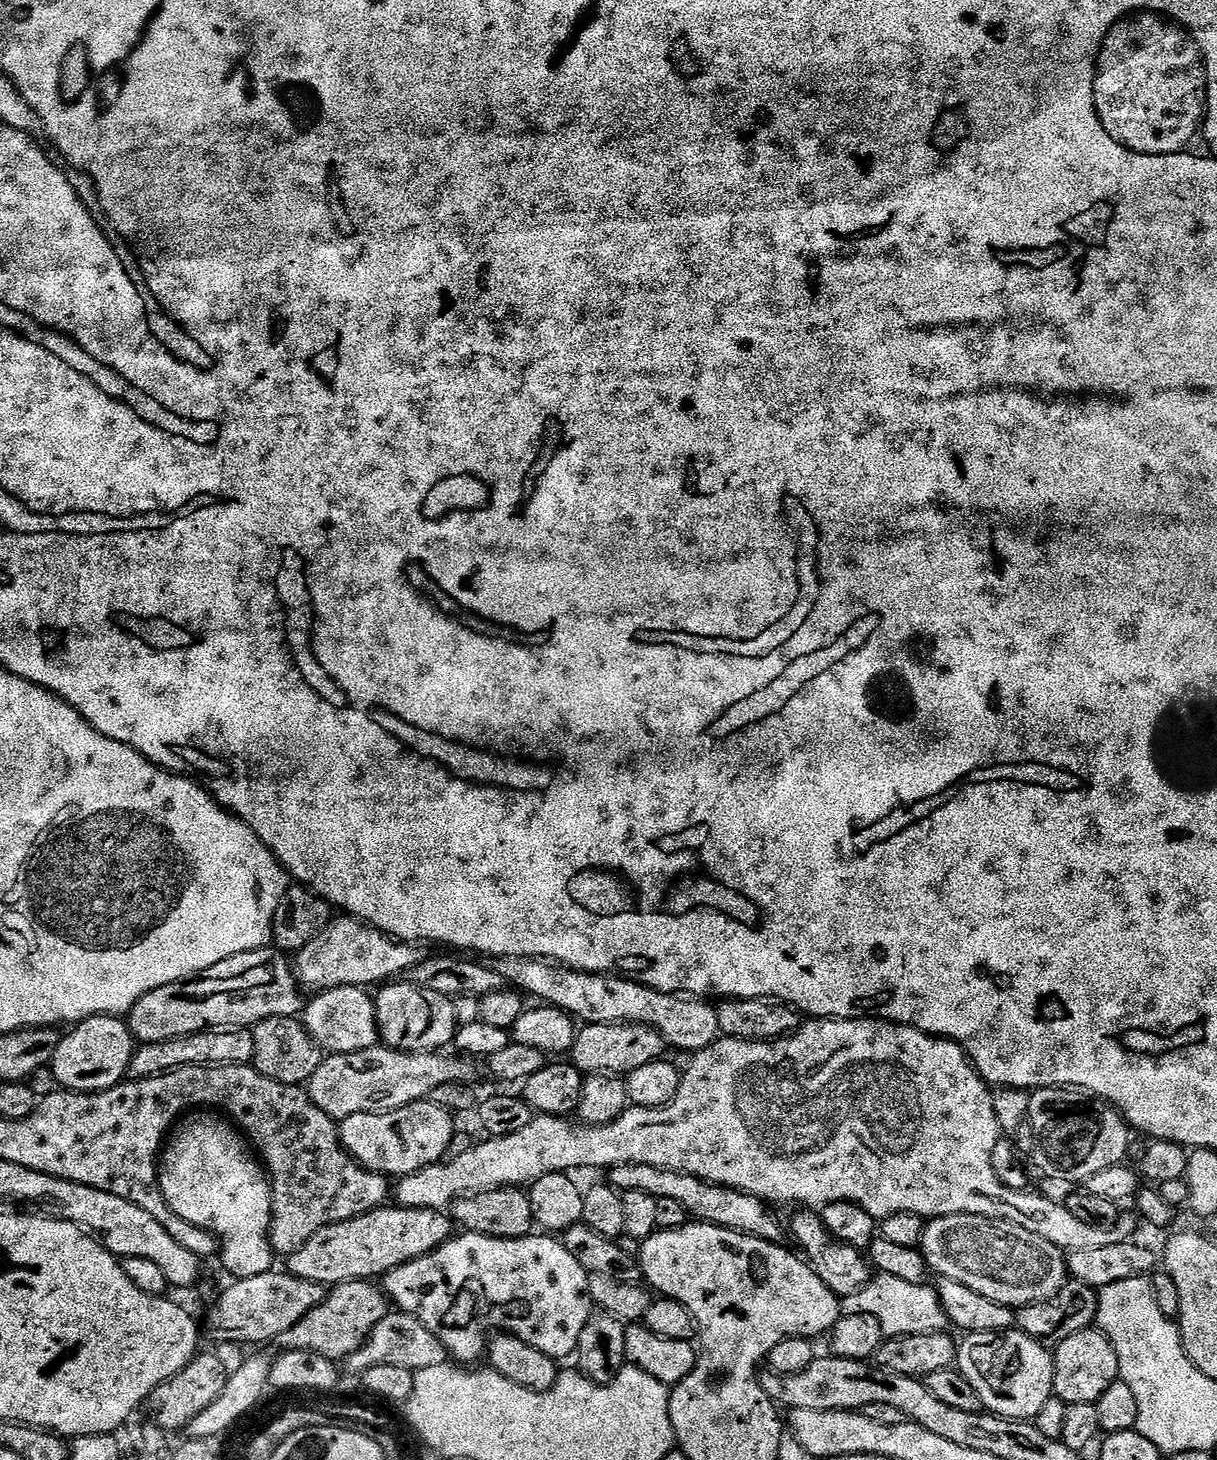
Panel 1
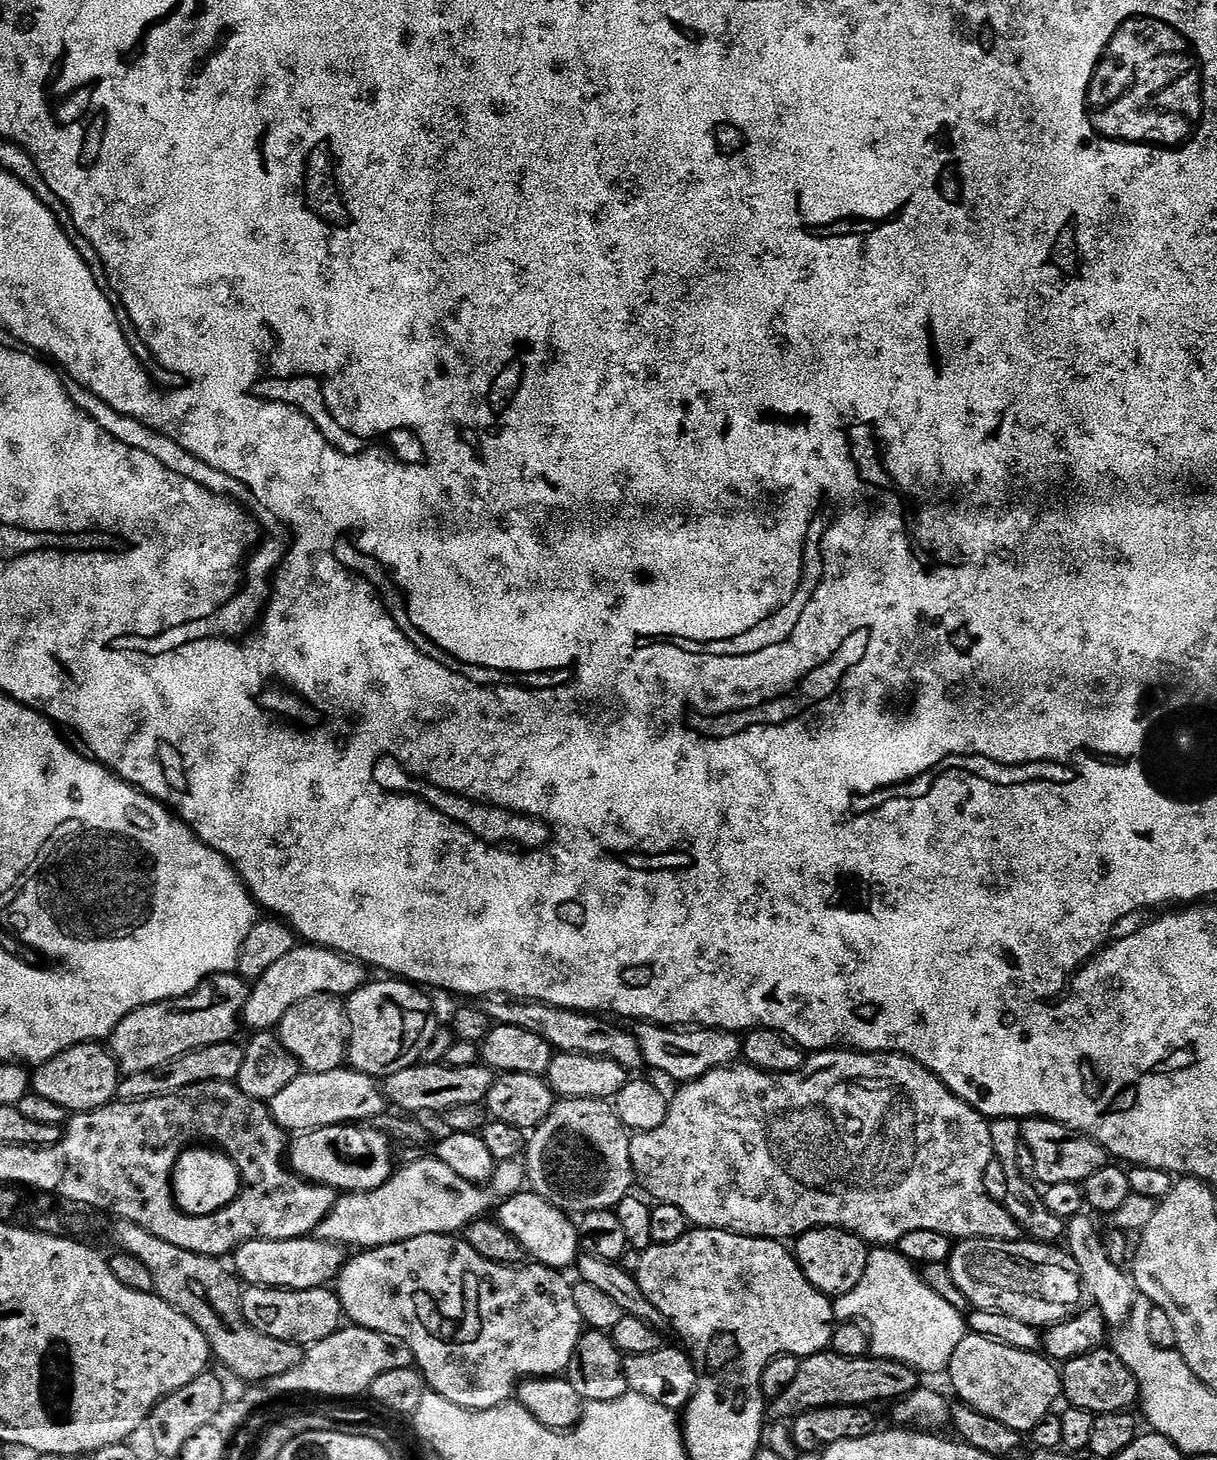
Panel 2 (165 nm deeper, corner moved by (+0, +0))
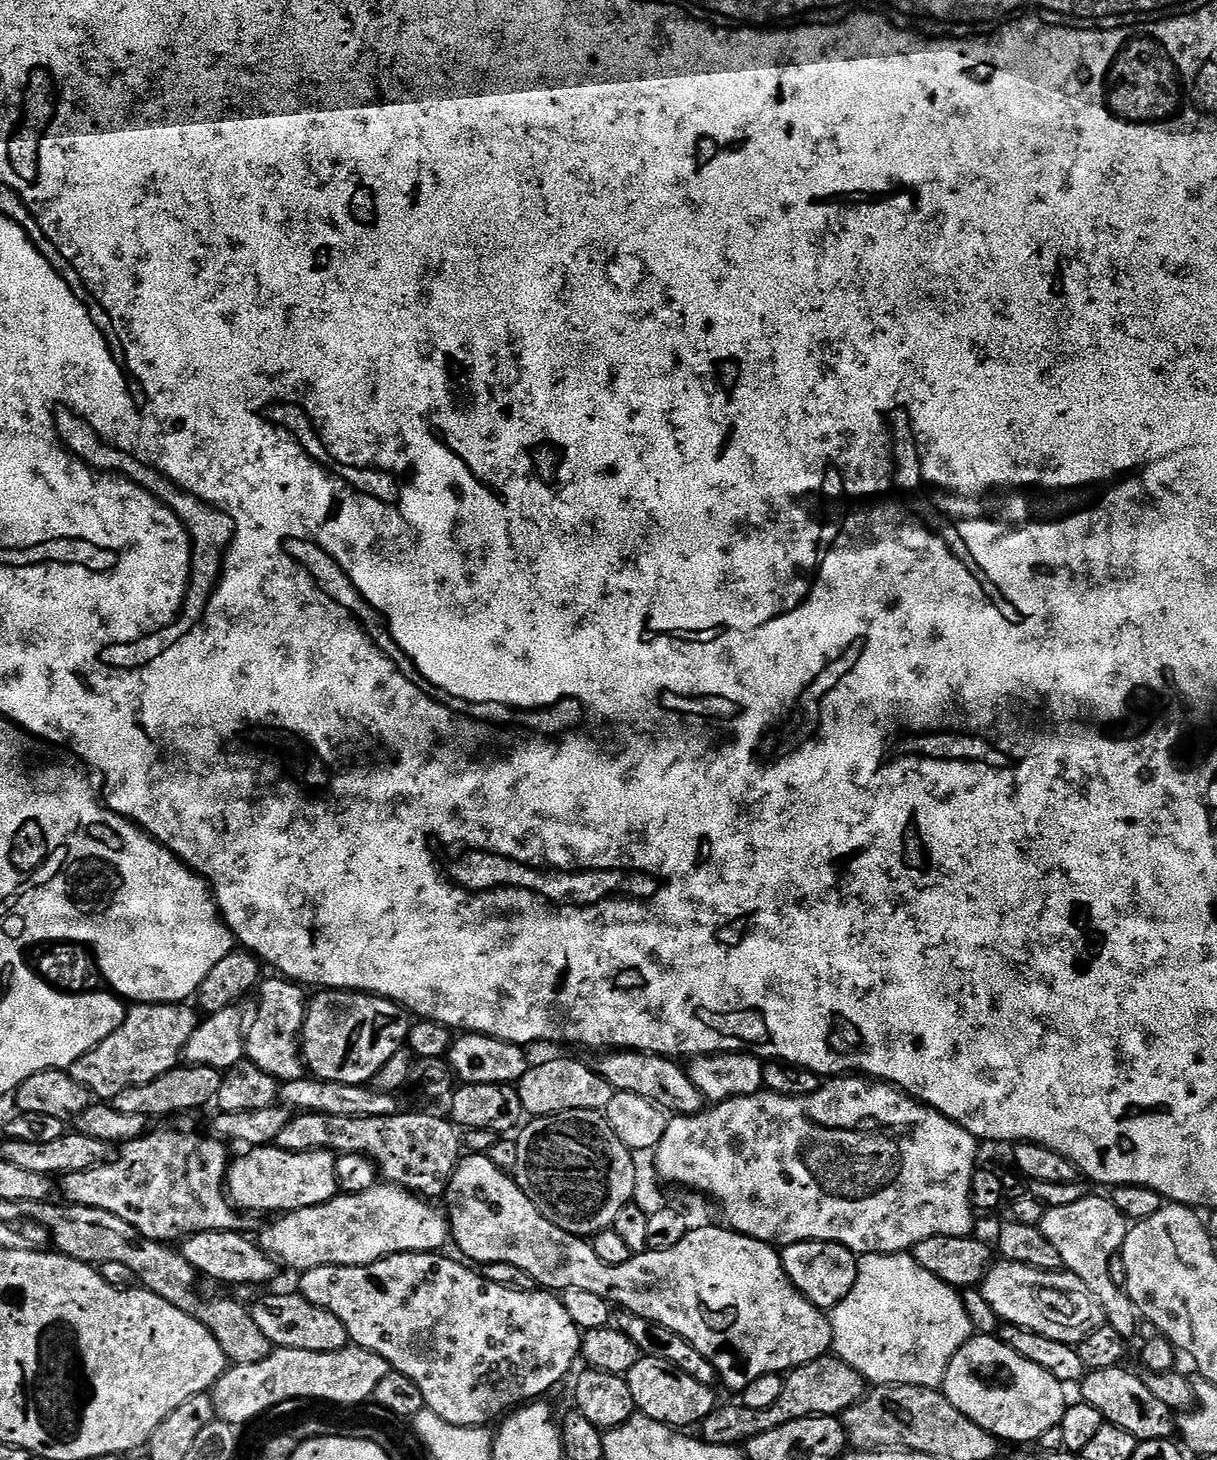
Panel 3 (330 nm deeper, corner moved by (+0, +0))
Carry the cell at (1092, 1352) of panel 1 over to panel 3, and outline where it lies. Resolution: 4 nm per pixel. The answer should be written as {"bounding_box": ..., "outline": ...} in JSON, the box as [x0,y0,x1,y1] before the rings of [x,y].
{"bounding_box":[1079,1366,1174,1442],"outline":[[[1117,1366],[1089,1371],[1084,1379],[1079,1381],[1079,1399],[1094,1406],[1094,1410],[1098,1410],[1098,1414],[1102,1414],[1107,1423],[1134,1434],[1137,1442],[1169,1439],[1174,1432],[1173,1410],[1166,1406],[1166,1402],[1158,1402],[1156,1395],[1150,1391],[1150,1386],[1146,1386],[1143,1375],[1135,1376],[1126,1369],[1127,1367]]]}

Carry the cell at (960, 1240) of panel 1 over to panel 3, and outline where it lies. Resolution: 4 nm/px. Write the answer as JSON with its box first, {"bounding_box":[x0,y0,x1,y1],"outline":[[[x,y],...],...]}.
{"bounding_box":[984,1259,1105,1345],"outline":[[[997,1259],[984,1273],[984,1301],[992,1307],[1004,1324],[1013,1324],[1054,1338],[1054,1342],[1077,1345],[1086,1334],[1105,1323],[1104,1312],[1090,1294],[1086,1282],[1067,1270],[1048,1271],[1033,1265]]]}

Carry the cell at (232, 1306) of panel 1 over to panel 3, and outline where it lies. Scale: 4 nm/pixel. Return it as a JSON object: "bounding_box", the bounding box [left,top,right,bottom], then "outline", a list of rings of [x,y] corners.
{"bounding_box":[250,1292,349,1352],"outline":[[[292,1292],[264,1296],[250,1304],[254,1322],[258,1322],[258,1330],[262,1330],[266,1338],[270,1338],[273,1346],[311,1352],[333,1352],[349,1347],[346,1326],[342,1326],[342,1322],[338,1322],[338,1318],[334,1318],[330,1310],[322,1310],[322,1306],[314,1306],[305,1296]]]}

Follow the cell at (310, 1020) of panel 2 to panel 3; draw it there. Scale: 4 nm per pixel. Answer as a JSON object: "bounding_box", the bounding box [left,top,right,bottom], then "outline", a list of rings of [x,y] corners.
{"bounding_box":[246,978,308,1082],"outline":[[[287,978],[275,979],[265,979],[259,985],[260,1009],[256,1012],[256,1021],[253,1024],[251,1021],[246,1028],[246,1056],[281,1082],[303,1080],[306,1063],[302,1055],[302,1033],[304,1016],[308,1012],[305,989]]]}

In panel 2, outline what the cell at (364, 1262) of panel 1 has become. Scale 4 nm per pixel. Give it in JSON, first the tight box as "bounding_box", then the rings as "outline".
{"bounding_box":[234,1236,346,1292],"outline":[[[303,1236],[293,1240],[251,1240],[236,1249],[234,1271],[245,1285],[286,1288],[289,1292],[331,1285],[346,1263],[345,1249],[328,1240]]]}

